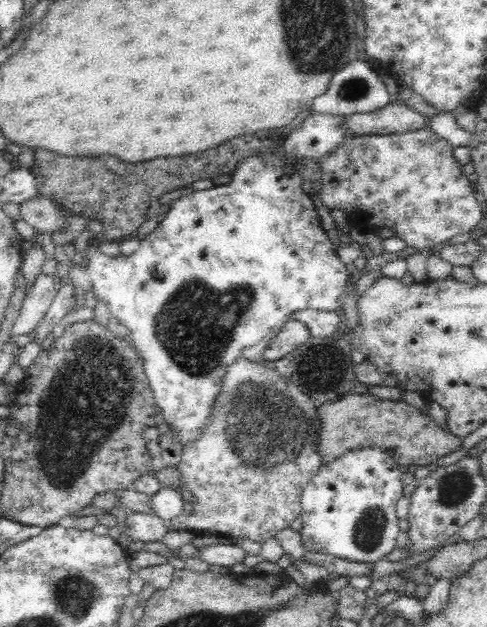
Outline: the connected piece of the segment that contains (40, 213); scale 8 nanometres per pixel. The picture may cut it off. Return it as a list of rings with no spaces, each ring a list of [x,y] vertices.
[[[38,193],[30,200],[19,204],[21,218],[36,232],[54,234],[65,224],[68,213],[52,199]]]

